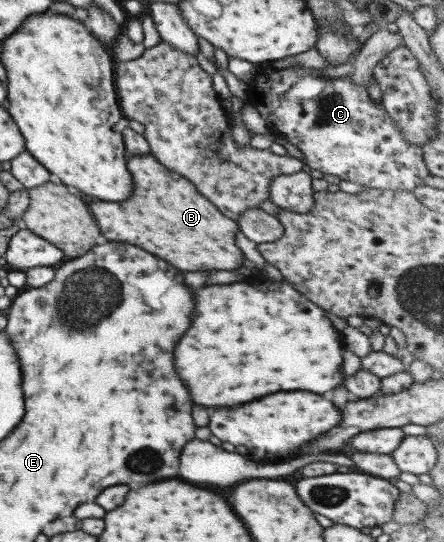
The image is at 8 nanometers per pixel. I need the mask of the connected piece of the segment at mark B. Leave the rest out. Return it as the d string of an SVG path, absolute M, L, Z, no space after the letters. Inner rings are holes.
M150 154L129 157L127 171L133 179L133 191L125 201L93 201L89 205L105 239L137 245L181 271L229 271L243 263L244 257L234 242L238 225L211 205L205 196L201 197L186 177L162 166Z

